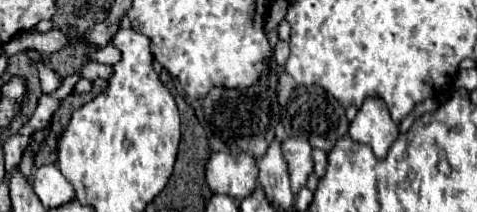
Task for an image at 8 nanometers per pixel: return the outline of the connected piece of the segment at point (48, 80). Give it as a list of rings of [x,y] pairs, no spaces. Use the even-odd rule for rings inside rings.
[[[29,51],[29,57],[31,57],[31,59],[37,63],[37,69],[39,71],[40,84],[43,93],[51,93],[62,85],[63,79],[54,71],[48,69],[40,61],[40,53],[37,53],[37,51]]]

